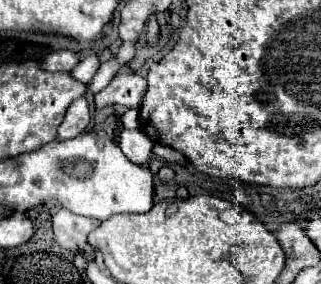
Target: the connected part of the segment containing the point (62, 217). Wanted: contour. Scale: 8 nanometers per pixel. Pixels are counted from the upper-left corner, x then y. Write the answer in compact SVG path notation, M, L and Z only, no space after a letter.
M59 208L53 214L53 234L59 246L81 252L87 246L87 234L97 226L95 218L75 216L67 208Z

